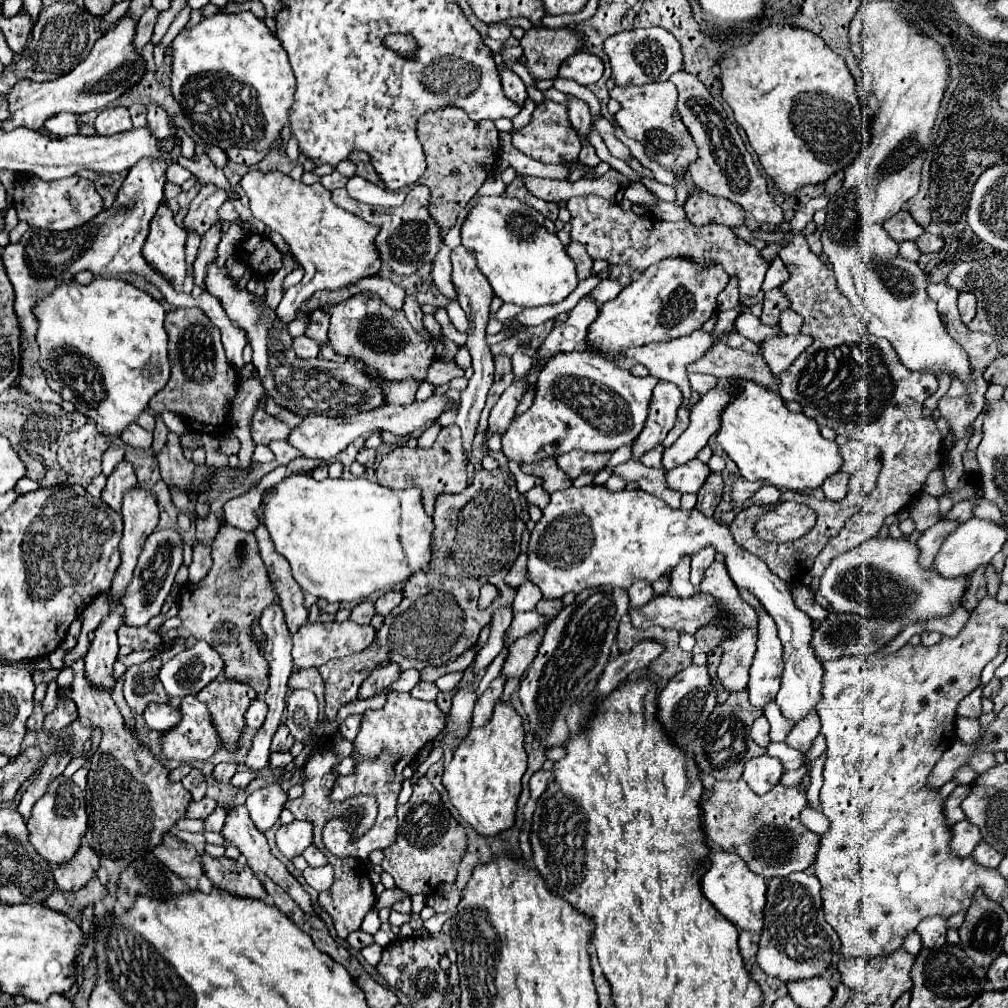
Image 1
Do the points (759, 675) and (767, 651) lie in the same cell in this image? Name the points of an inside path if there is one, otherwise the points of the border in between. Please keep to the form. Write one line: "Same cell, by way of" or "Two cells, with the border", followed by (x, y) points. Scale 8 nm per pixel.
Same cell, by way of (764, 663)

